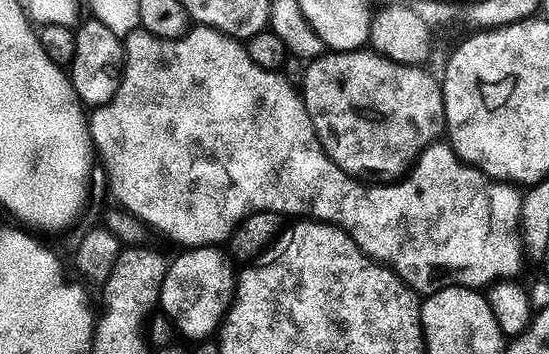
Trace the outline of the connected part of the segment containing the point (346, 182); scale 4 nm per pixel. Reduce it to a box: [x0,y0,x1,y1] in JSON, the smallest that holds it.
[87,25,527,296]

